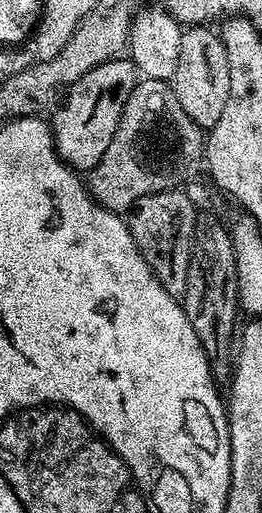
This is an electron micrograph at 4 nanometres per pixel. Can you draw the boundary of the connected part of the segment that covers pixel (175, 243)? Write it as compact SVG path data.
M166 189L153 195L144 195L131 209L126 218L133 235L133 243L157 275L157 279L169 291L169 295L182 298L189 275L189 255L195 238L197 208L189 201L183 191Z

